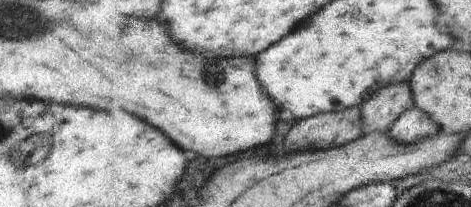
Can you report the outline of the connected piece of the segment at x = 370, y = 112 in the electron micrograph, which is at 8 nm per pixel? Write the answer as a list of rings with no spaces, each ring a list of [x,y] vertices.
[[[411,82],[386,86],[362,106],[364,135],[389,132],[407,111],[416,106]]]

